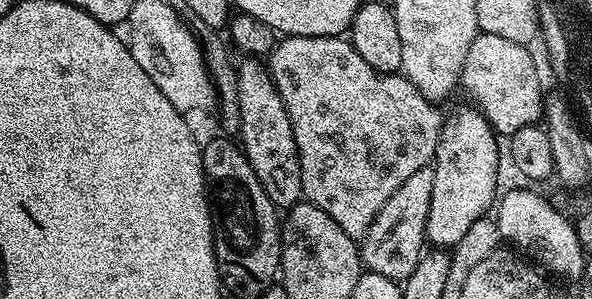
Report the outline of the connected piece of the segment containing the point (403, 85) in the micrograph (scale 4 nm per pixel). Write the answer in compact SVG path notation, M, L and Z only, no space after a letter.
M284 36L269 54L269 68L273 83L285 103L285 111L289 111L289 123L293 123L293 139L297 143L299 152L304 198L311 204L321 207L321 211L325 211L325 215L329 215L329 219L333 219L333 223L337 223L337 227L345 231L345 235L362 239L369 231L373 219L377 219L377 211L381 211L381 207L389 203L389 195L393 195L393 191L397 191L397 187L401 187L401 183L405 183L409 175L417 175L417 171L428 168L434 162L437 143L445 120L444 114L439 114L440 106L427 101L425 95L421 95L421 91L417 91L417 87L413 87L413 83L409 83L407 78L399 73L378 73L369 63L365 63L365 59L361 59L361 55L357 55L350 40L342 36Z

